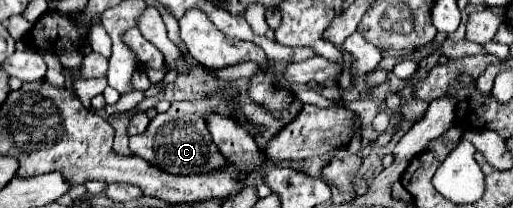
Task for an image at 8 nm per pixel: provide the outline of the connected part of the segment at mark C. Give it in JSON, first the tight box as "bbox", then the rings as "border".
{"bbox":[130,93,232,175],"border":[[[224,93],[208,95],[200,101],[184,101],[184,103],[172,103],[172,107],[166,113],[158,113],[146,131],[142,135],[130,137],[130,151],[148,163],[174,173],[174,175],[192,175],[192,173],[208,173],[226,163],[226,157],[218,151],[218,147],[212,145],[212,137],[204,123],[204,113],[218,111],[222,115],[232,113],[232,97],[230,101],[224,97]]]}

